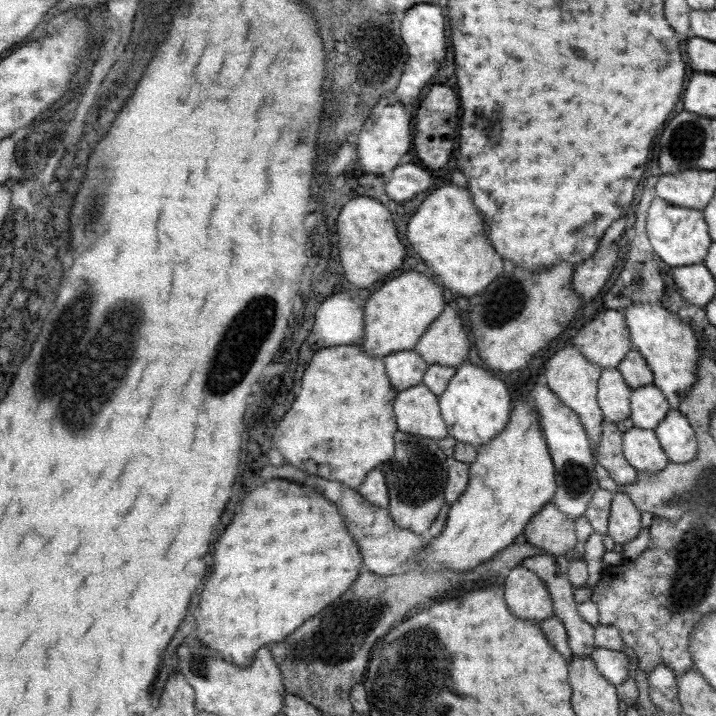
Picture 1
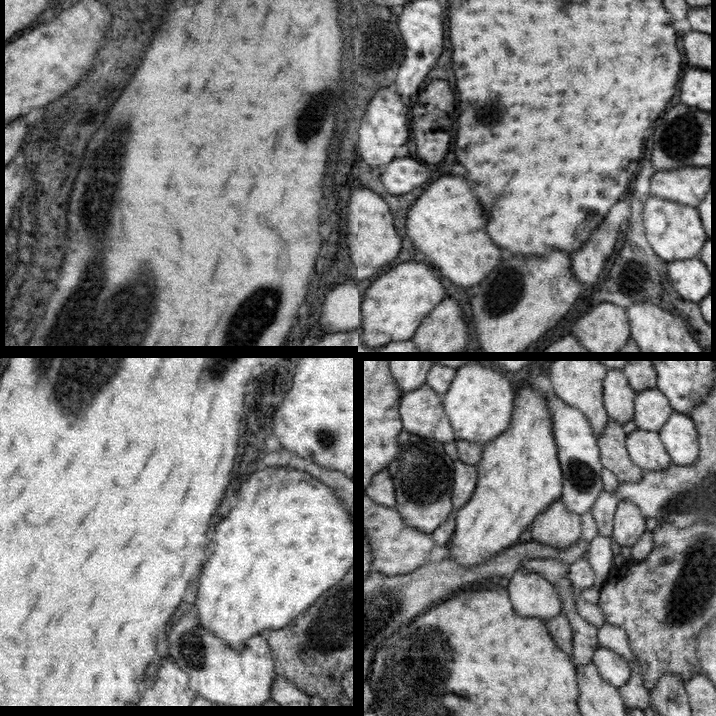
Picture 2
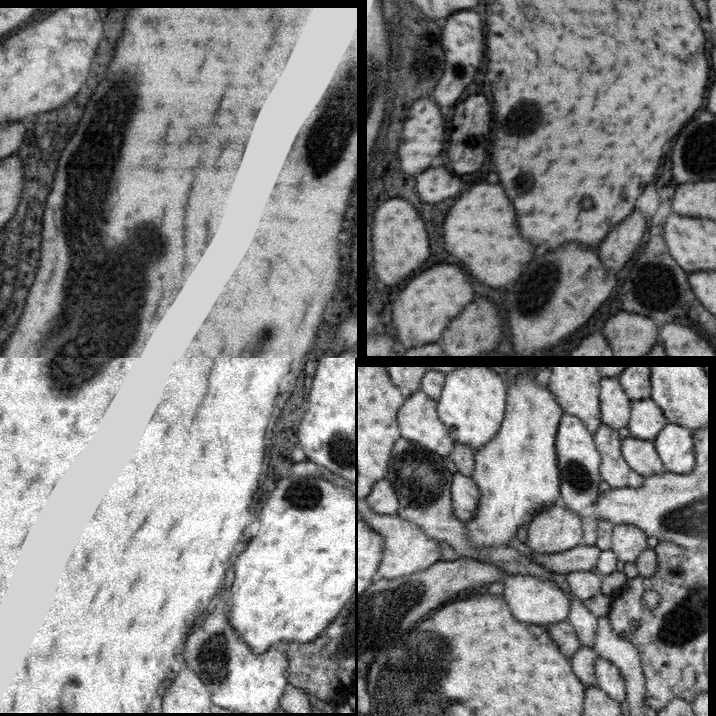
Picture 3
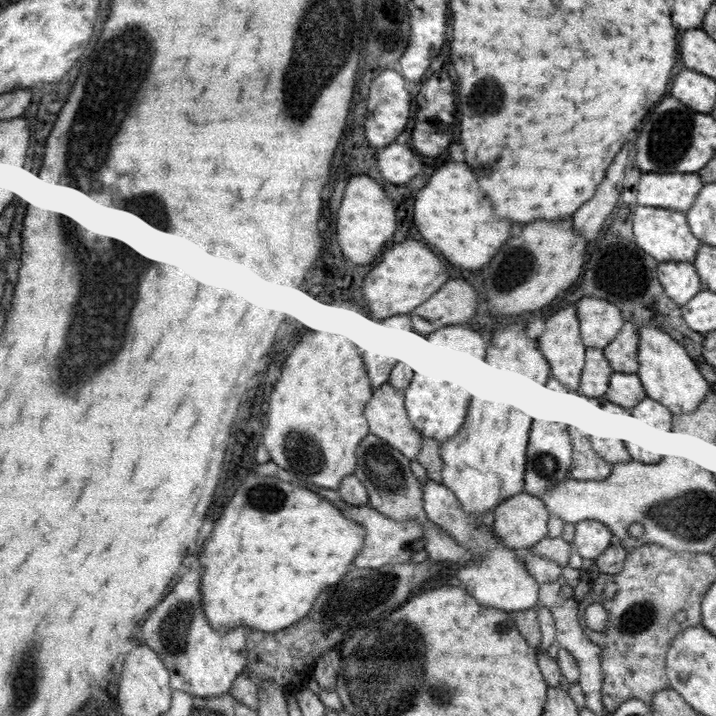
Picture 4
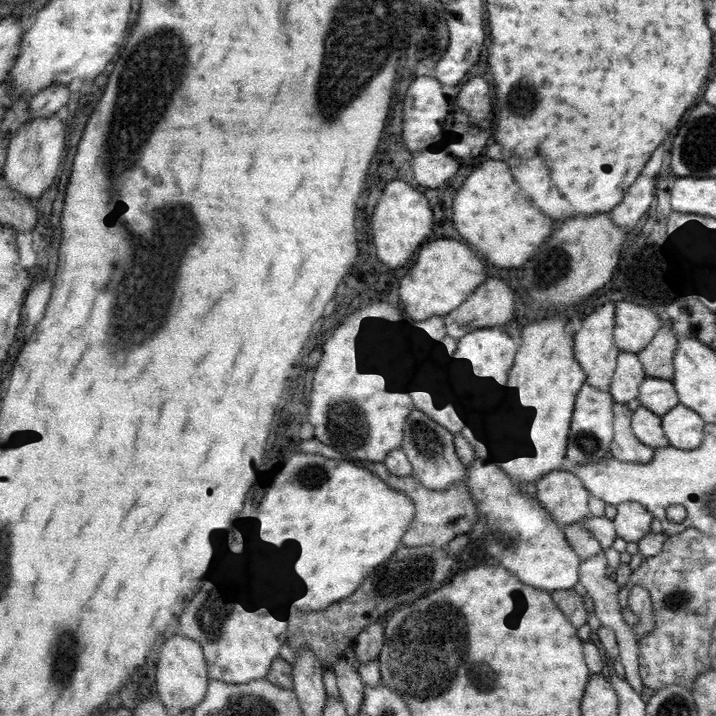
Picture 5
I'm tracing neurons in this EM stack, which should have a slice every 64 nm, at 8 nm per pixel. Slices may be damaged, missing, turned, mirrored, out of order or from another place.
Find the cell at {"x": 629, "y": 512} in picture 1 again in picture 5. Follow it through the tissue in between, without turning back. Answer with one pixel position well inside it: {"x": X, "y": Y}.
{"x": 633, "y": 520}

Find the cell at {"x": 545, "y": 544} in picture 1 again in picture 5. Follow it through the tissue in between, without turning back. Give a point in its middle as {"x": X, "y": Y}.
{"x": 567, "y": 499}

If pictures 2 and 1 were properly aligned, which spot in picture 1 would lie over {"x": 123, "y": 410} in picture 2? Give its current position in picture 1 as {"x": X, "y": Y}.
{"x": 129, "y": 421}

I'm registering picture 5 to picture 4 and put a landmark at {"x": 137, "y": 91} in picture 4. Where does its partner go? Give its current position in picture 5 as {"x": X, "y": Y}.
{"x": 169, "y": 98}

